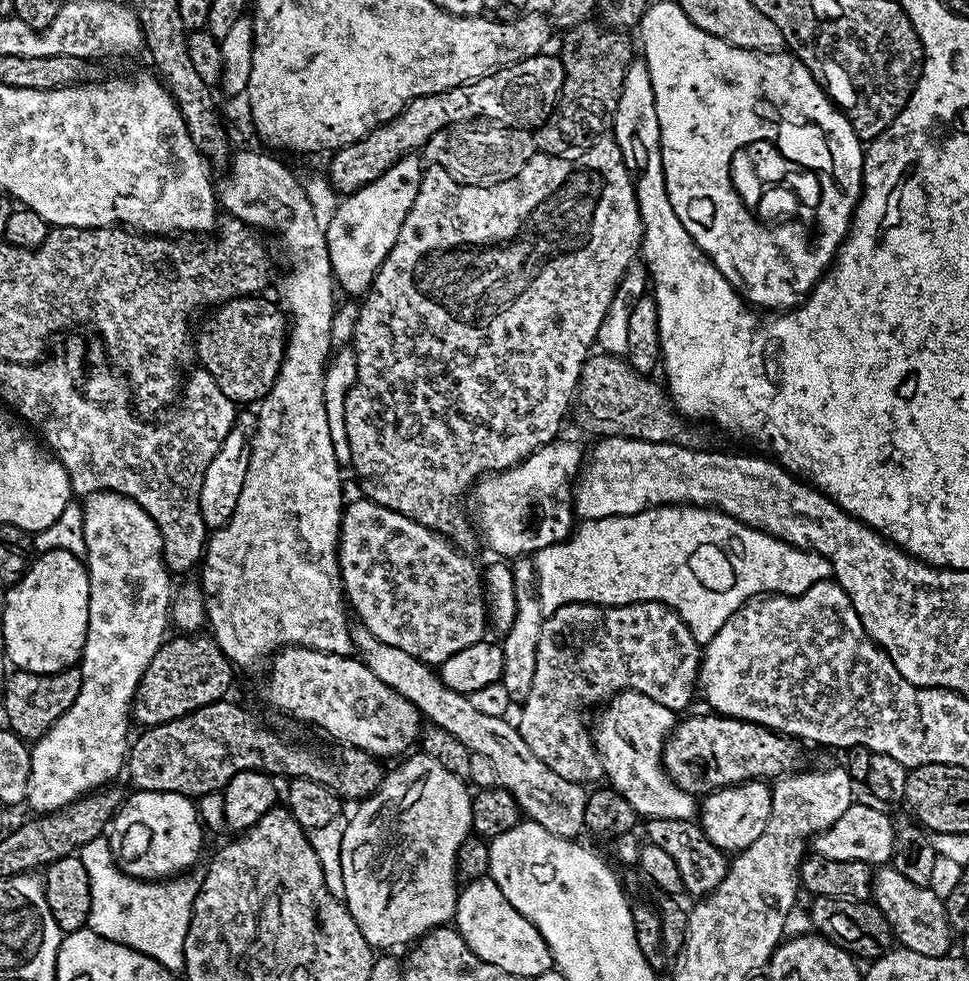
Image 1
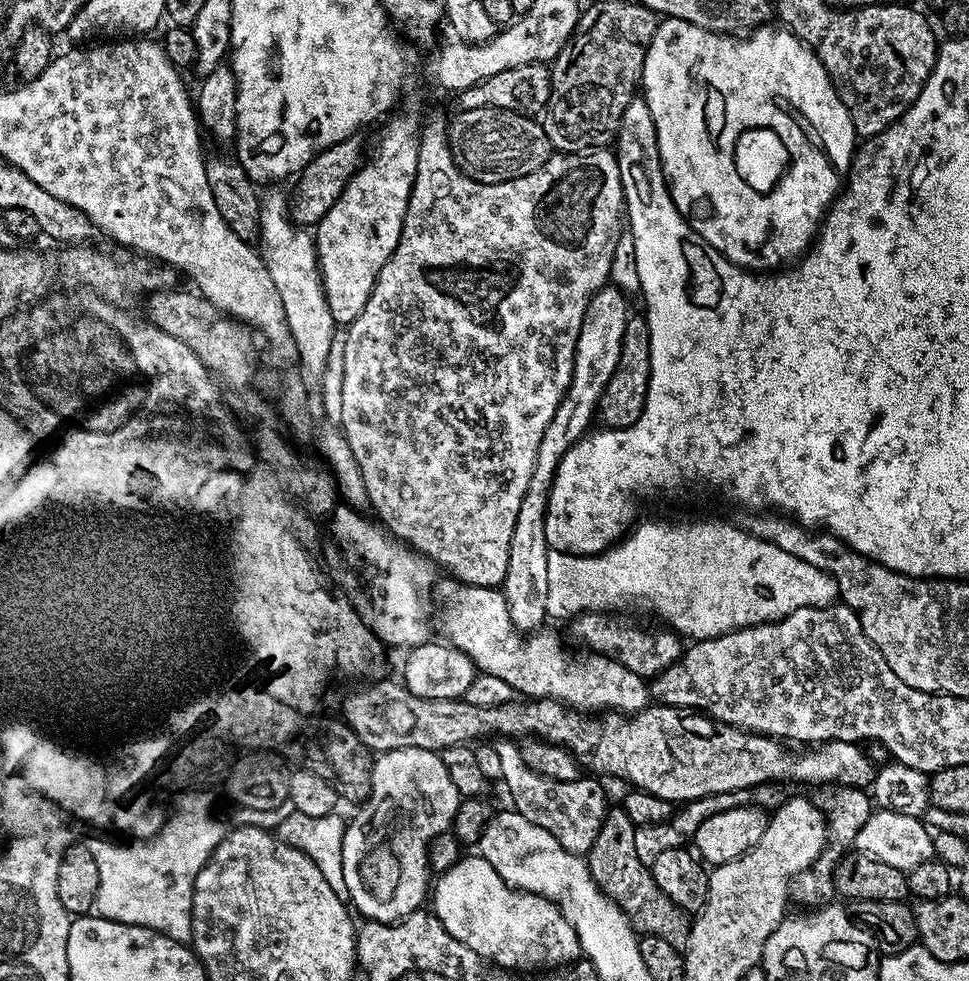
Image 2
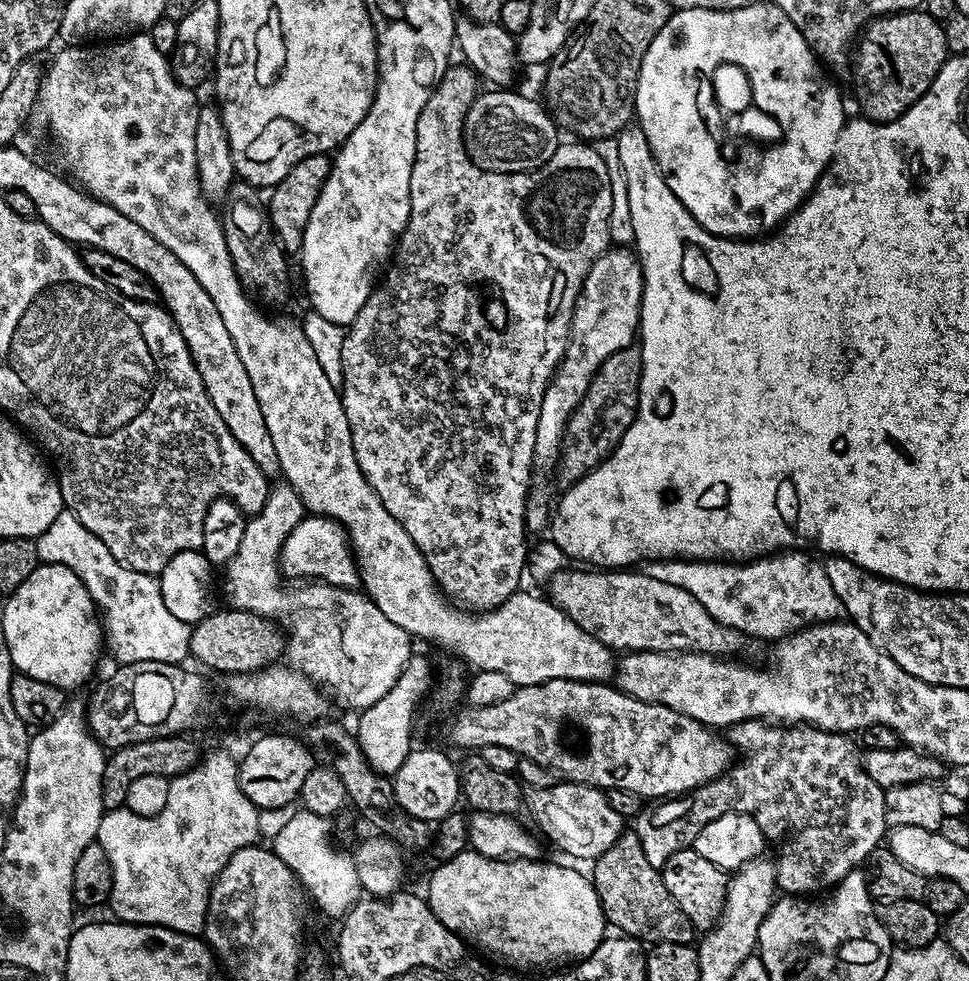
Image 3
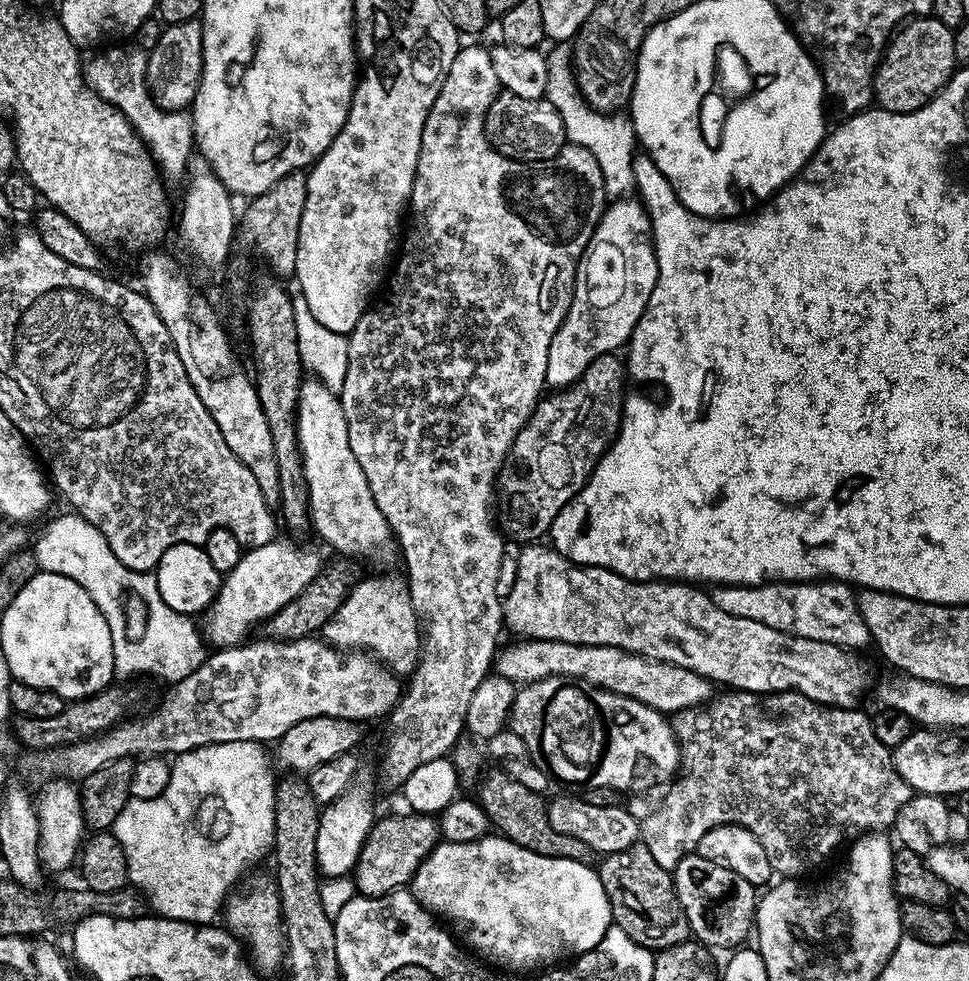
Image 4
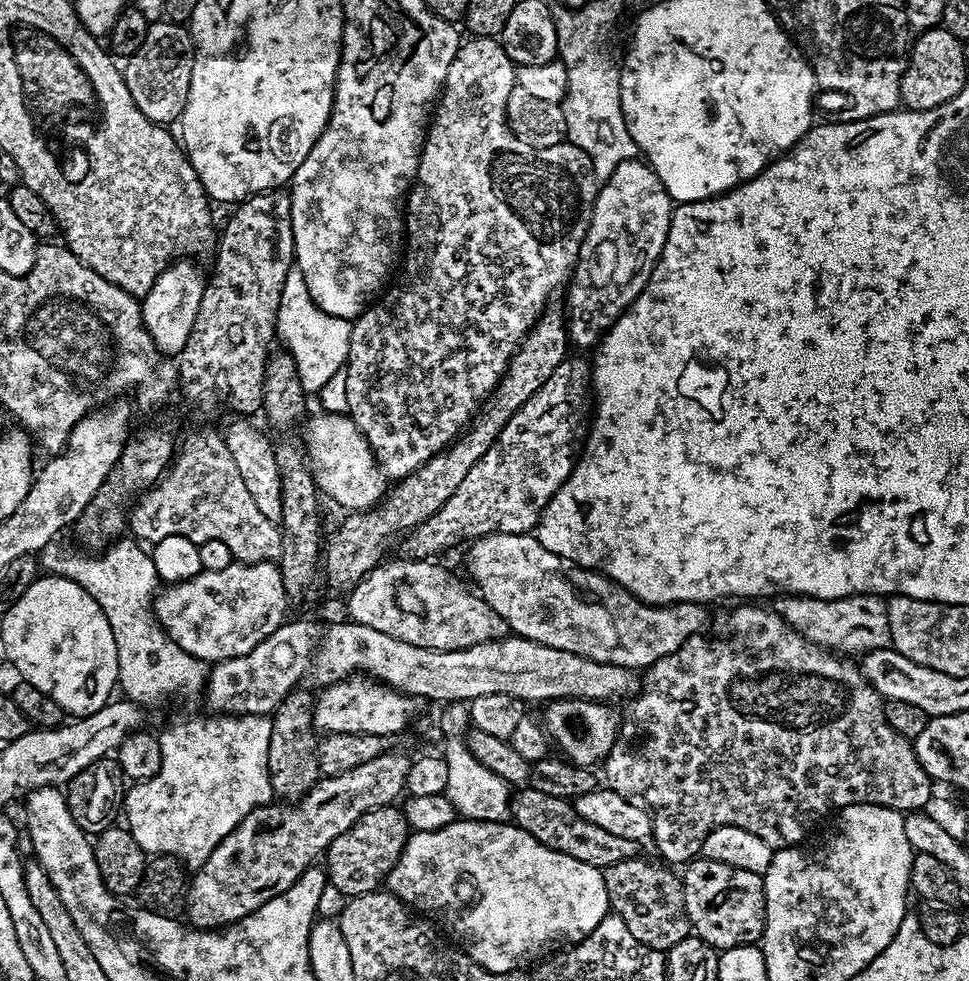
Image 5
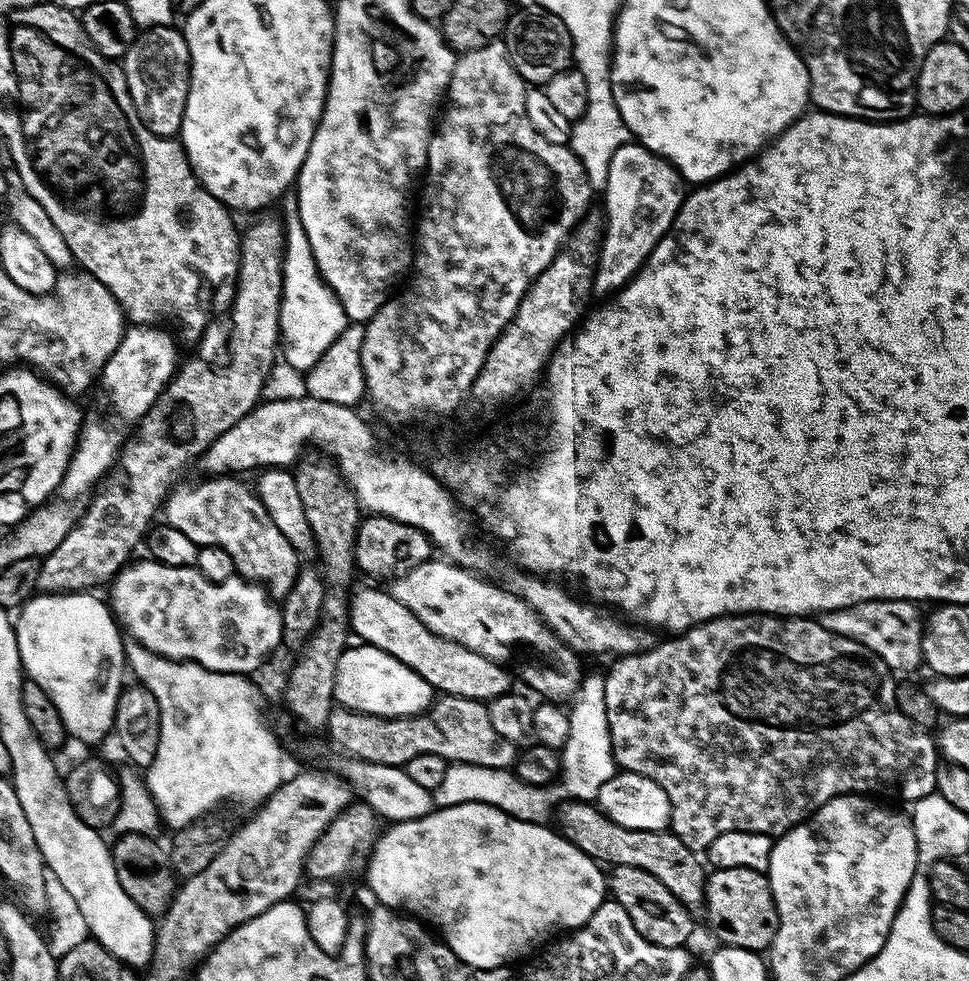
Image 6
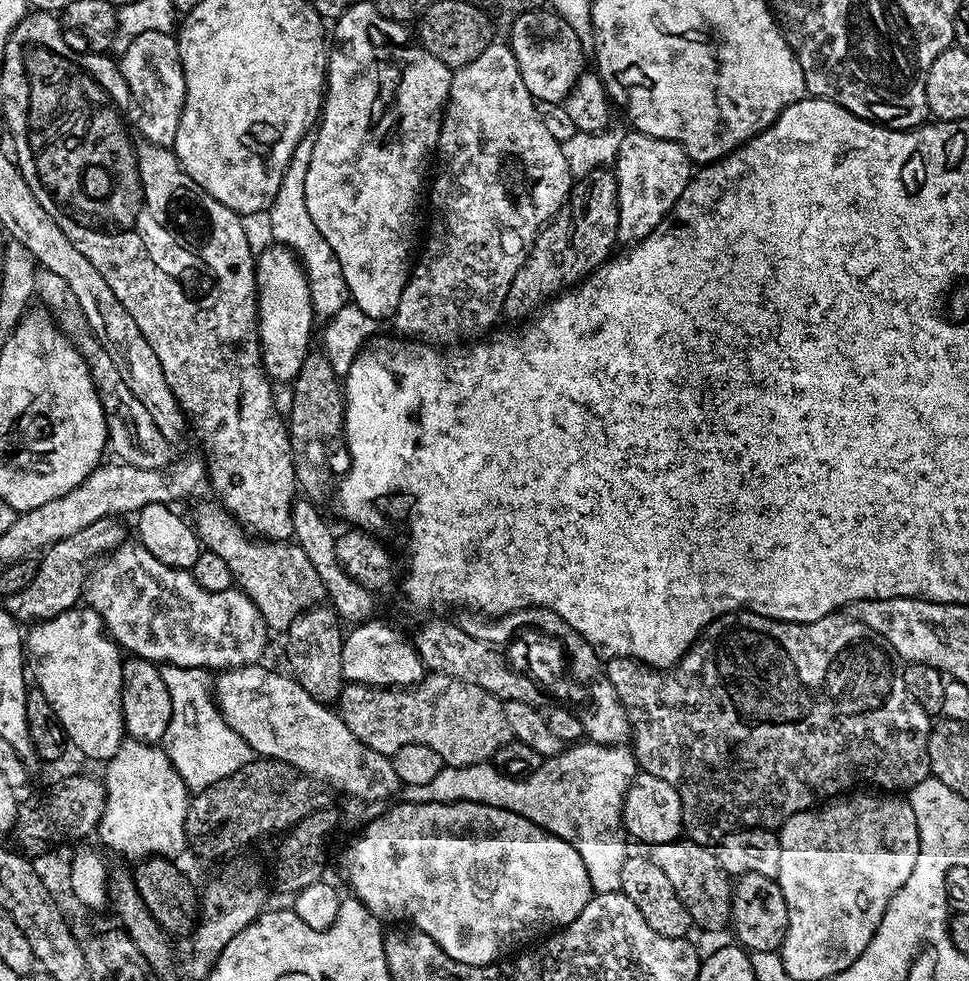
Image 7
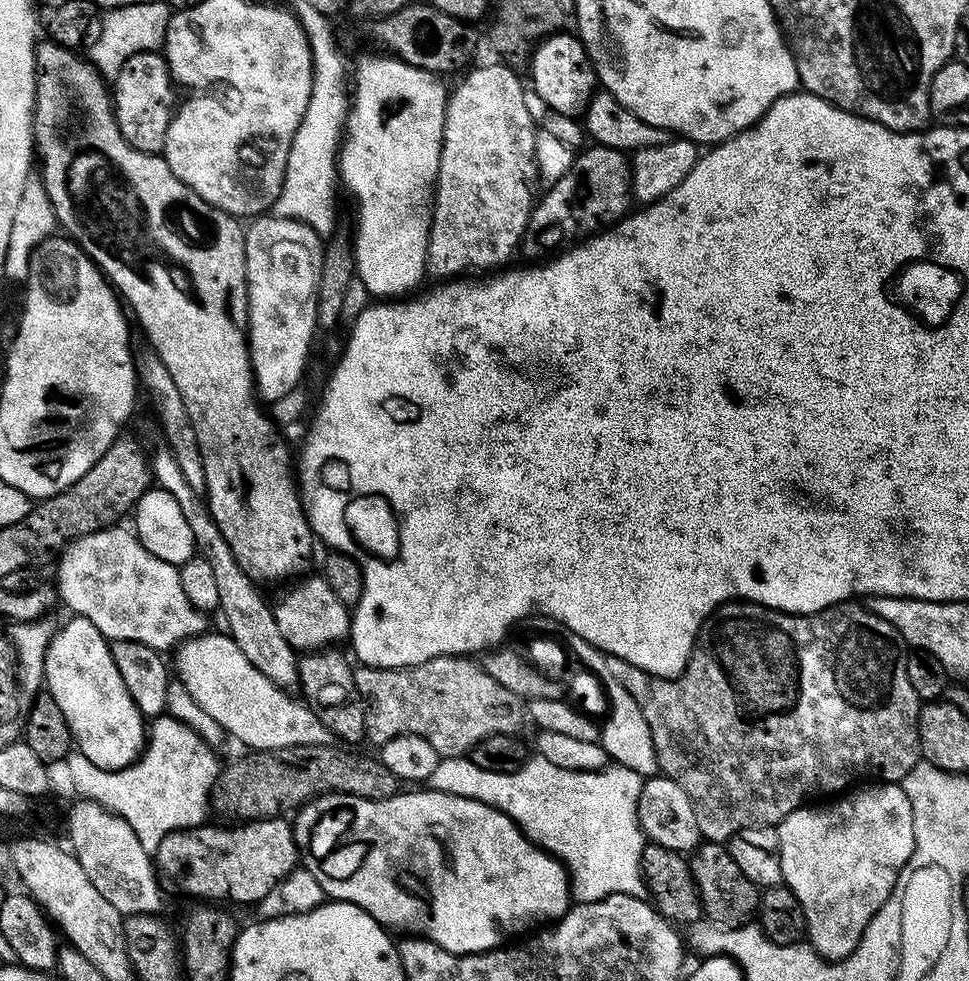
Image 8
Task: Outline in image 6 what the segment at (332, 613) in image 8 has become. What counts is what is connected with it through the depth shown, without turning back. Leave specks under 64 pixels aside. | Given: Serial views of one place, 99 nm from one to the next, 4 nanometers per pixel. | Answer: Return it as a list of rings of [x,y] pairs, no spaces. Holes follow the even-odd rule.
[[[209,475],[193,488],[173,487],[162,505],[162,520],[169,528],[182,530],[198,546],[218,546],[234,558],[236,575],[259,582],[273,600],[283,601],[302,567],[300,553],[286,542],[286,534],[270,522],[270,514],[256,497],[255,491],[235,475]]]

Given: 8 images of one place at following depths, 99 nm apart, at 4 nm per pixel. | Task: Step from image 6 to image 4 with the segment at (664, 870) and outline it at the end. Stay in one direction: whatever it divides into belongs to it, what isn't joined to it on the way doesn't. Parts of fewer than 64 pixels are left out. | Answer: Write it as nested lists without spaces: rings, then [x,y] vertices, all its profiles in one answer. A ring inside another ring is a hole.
[[[506,770],[485,774],[484,785],[480,788],[480,796],[478,795],[478,803],[480,809],[488,816],[491,827],[507,840],[518,842],[518,846],[526,850],[534,850],[534,854],[542,854],[550,858],[585,859],[584,843],[550,826],[545,797],[539,792],[522,786],[519,782],[514,782],[514,778]]]

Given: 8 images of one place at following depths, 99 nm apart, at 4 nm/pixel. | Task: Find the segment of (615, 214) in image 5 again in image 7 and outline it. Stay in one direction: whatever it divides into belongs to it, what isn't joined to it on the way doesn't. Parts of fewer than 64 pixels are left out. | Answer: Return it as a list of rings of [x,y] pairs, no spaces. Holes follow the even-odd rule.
[[[625,131],[620,138],[614,165],[618,182],[618,234],[621,245],[631,246],[645,238],[668,216],[682,190],[694,175],[694,165],[678,142],[654,138],[645,132]]]

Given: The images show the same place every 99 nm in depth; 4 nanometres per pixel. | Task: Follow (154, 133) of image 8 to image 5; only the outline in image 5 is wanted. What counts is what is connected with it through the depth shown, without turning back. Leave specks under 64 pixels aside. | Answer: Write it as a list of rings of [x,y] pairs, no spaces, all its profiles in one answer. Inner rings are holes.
[[[161,18],[149,23],[146,42],[138,46],[133,56],[127,57],[125,64],[128,65],[123,65],[122,71],[130,98],[134,98],[134,106],[138,106],[152,123],[172,126],[184,113],[192,77],[193,51],[191,31],[185,25]]]

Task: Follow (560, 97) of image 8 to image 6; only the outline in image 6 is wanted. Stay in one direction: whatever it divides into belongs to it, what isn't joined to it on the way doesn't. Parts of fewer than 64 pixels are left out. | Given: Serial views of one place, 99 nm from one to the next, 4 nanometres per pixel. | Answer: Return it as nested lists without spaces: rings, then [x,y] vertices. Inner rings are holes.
[[[529,6],[521,12],[513,11],[508,17],[508,25],[504,27],[502,39],[510,62],[524,79],[525,85],[543,86],[550,78],[554,78],[554,74],[562,74],[573,67],[572,39],[566,26],[562,26],[558,17],[542,8]]]

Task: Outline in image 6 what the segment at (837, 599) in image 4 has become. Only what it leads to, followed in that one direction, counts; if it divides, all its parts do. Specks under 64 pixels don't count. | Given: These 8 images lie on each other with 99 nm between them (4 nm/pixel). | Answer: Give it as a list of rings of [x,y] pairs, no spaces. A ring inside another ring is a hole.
[[[867,600],[866,602],[858,602],[854,606],[849,608],[839,608],[833,612],[825,612],[819,617],[820,624],[826,626],[826,630],[830,630],[834,634],[842,634],[842,638],[854,638],[854,642],[862,642],[862,646],[869,648],[874,654],[878,654],[878,658],[882,658],[882,662],[886,662],[888,667],[895,670],[897,673],[900,672],[912,672],[916,667],[921,667],[922,664],[922,638],[924,637],[924,620],[922,619],[922,612],[920,612],[915,603],[911,600]]]

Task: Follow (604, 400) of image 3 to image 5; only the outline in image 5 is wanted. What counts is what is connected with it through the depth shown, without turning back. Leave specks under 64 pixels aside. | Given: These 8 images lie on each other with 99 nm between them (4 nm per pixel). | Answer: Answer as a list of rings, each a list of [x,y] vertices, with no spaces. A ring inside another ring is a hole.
[[[574,356],[556,366],[550,378],[511,416],[510,422],[500,431],[490,449],[470,468],[466,477],[462,478],[461,485],[443,506],[401,539],[401,553],[407,559],[432,560],[436,554],[460,544],[465,545],[481,536],[489,536],[498,531],[506,534],[531,533],[540,523],[544,508],[552,501],[556,491],[568,481],[568,475],[577,462],[578,444],[573,440],[581,441],[587,435],[592,396],[591,361],[587,357]]]

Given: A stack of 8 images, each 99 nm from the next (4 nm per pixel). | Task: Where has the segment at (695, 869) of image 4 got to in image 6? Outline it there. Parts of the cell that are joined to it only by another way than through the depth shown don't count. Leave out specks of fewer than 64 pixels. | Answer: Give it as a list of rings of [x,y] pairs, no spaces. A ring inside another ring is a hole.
[[[749,867],[717,868],[707,875],[705,914],[721,945],[750,949],[758,953],[763,953],[771,947],[774,934],[780,925],[767,875],[750,870]]]

